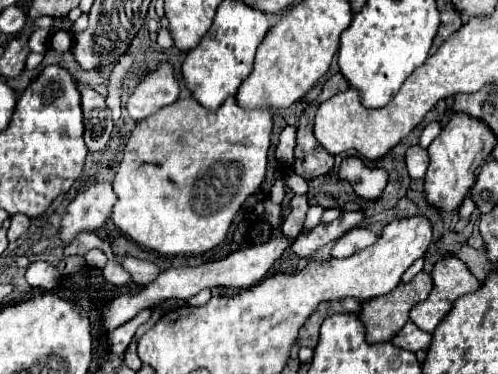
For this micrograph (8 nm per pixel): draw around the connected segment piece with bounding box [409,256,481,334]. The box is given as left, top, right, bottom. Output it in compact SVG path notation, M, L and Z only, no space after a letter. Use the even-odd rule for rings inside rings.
M455 256L441 258L433 266L431 276L433 276L435 286L429 298L425 302L419 302L411 310L411 318L409 318L415 326L419 326L421 330L429 334L437 328L437 324L453 308L457 298L469 292L475 292L481 286L481 282L469 272L469 268Z

